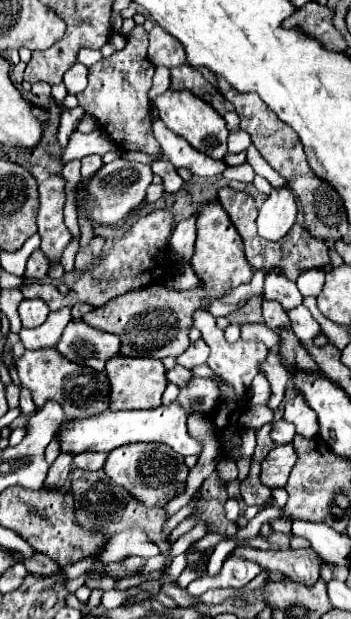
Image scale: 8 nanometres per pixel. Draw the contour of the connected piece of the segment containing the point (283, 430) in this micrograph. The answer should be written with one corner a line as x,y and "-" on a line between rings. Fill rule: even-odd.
274,420
272,422
270,436
276,444
290,444
294,440
294,434
296,434
296,430
290,422
284,422
284,420

